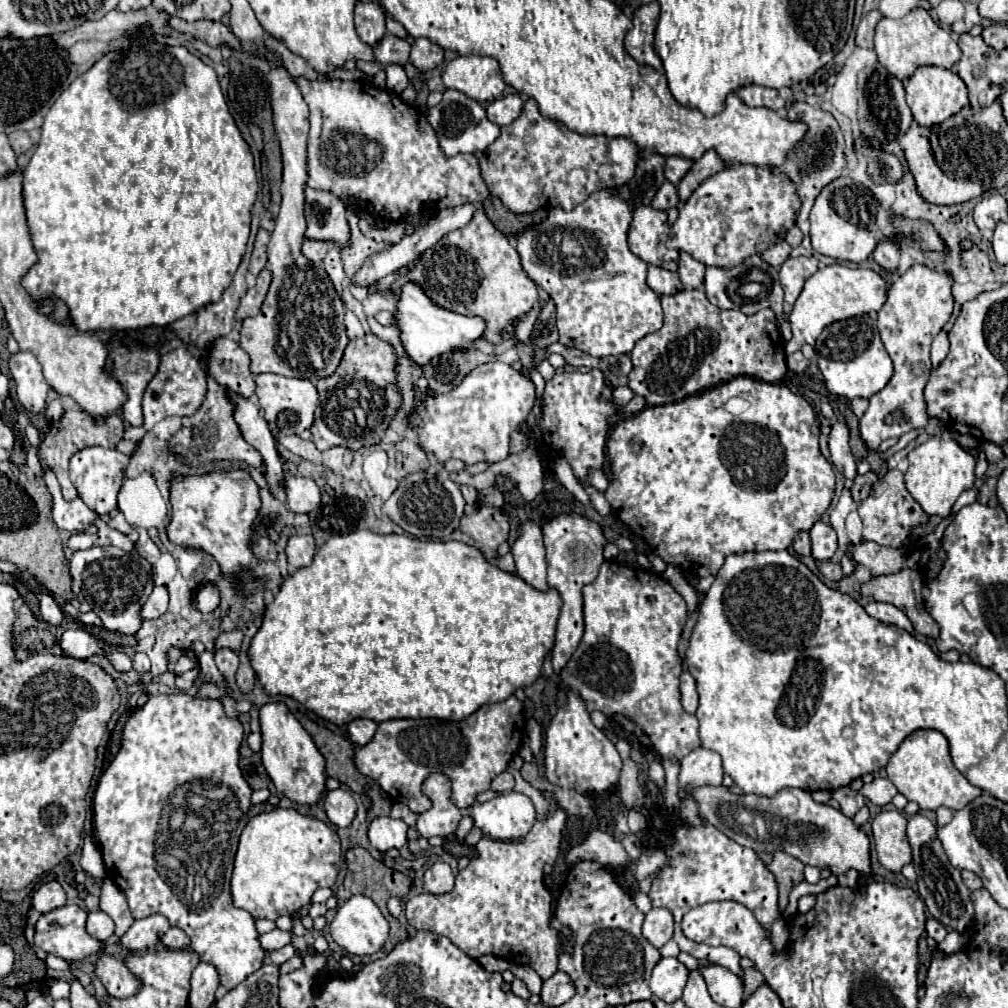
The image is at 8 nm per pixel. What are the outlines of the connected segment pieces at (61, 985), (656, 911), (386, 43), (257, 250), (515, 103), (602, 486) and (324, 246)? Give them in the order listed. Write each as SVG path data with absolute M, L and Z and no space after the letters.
M55 980L53 986L49 988L53 1000L61 1000L61 998L69 998L69 984L65 980Z
M653 908L643 922L643 938L661 948L673 938L673 914L667 908Z
M387 34L373 50L375 50L375 60L381 62L383 66L389 66L389 64L405 66L409 62L411 46L409 46L409 42L397 38L393 34Z
M259 230L257 238L255 238L255 246L253 246L253 254L251 254L251 264L249 264L249 272L251 274L259 274L265 264L267 264L267 244L269 244L269 232L267 230Z
M511 94L511 96L501 96L493 100L485 108L485 112L491 122L505 126L505 124L511 124L521 114L521 108L523 108L523 100L517 94Z
M589 470L589 482L601 492L605 492L609 486L609 480L607 480L605 472L601 472L601 470Z
M305 240L303 242L303 254L311 262L321 262L325 258L327 250L329 250L329 242L323 242L323 240Z

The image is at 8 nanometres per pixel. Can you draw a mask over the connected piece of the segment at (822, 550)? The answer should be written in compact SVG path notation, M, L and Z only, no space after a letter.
M823 522L813 524L811 532L811 546L813 546L813 558L819 562L827 562L835 550L837 550L837 536L835 530Z

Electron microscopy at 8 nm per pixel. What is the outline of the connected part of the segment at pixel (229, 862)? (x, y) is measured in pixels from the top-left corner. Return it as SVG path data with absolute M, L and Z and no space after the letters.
M159 694L159 696L151 696L149 702L135 710L133 716L127 720L125 728L123 728L123 738L121 738L121 750L117 752L117 756L113 758L113 762L109 764L109 768L103 772L103 776L99 778L95 796L93 796L93 820L95 820L95 834L97 834L97 842L103 854L103 862L105 862L105 870L107 870L107 878L113 880L127 896L129 900L129 908L133 912L133 918L145 918L145 916L153 916L153 914L163 914L171 926L181 928L189 938L191 938L191 950L199 954L201 962L209 962L217 968L219 972L219 982L221 986L237 986L241 984L249 974L253 974L257 968L261 968L263 964L263 948L259 944L259 934L255 930L255 920L247 910L235 908L233 900L231 900L231 888L229 888L229 880L231 880L231 870L233 870L233 858L237 852L237 842L239 836L247 824L247 816L249 816L249 808L251 808L251 786L247 784L247 780L243 778L241 770L239 770L239 746L243 740L243 726L239 720L231 720L225 716L223 706L209 706L209 700L201 700L201 698L193 698L187 694Z

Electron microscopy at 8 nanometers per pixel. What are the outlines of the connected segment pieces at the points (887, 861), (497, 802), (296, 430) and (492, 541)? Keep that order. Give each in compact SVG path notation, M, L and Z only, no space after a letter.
M879 812L873 820L873 838L879 862L891 872L901 872L901 868L911 862L905 822L907 818L899 812Z
M505 792L487 802L477 802L465 808L473 824L493 840L523 838L535 824L533 802L519 792Z
M257 374L255 376L255 394L259 398L259 406L265 412L265 420L271 430L281 434L301 434L313 422L313 412L319 404L317 388L309 380L295 380L277 374Z
M481 506L477 514L463 516L461 530L479 544L481 552L489 562L495 562L497 546L509 536L509 520L499 508Z

